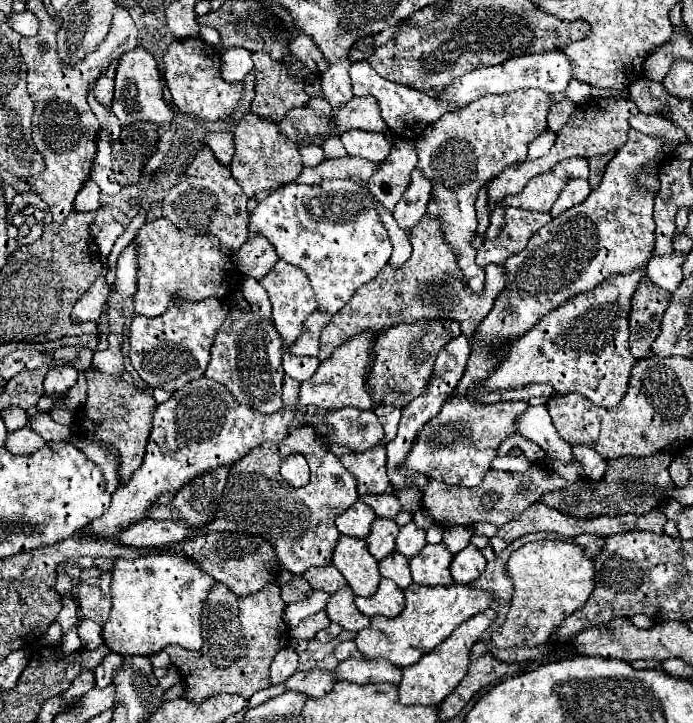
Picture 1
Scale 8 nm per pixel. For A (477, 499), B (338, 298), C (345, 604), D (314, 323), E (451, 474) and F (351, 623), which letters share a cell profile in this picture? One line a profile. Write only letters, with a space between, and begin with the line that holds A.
A
B
C F
D
E

